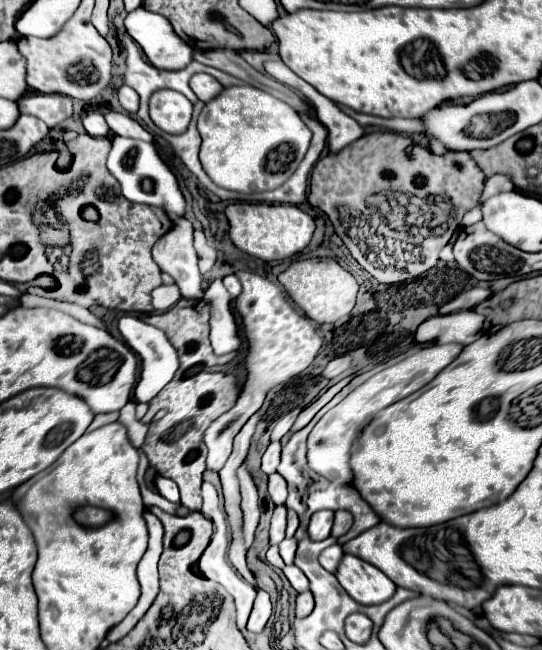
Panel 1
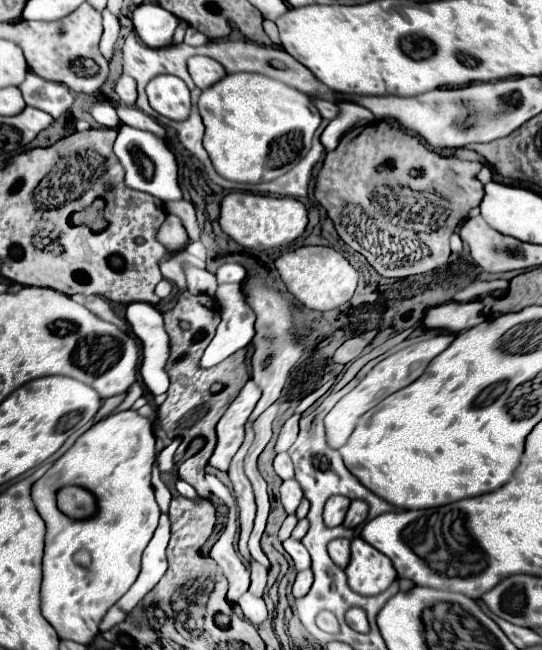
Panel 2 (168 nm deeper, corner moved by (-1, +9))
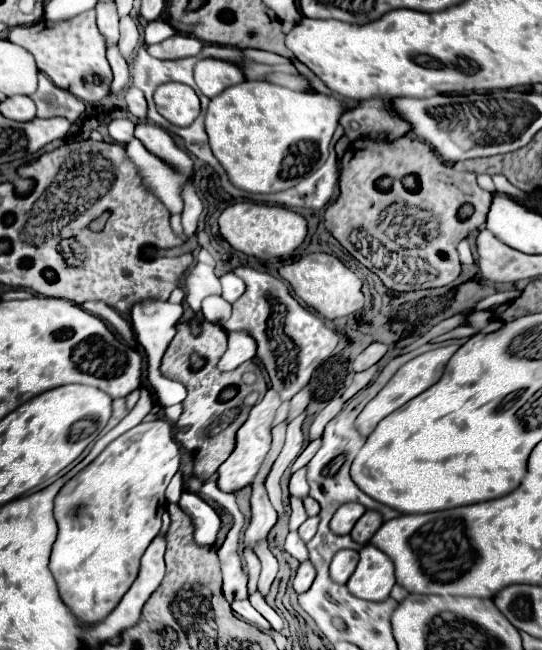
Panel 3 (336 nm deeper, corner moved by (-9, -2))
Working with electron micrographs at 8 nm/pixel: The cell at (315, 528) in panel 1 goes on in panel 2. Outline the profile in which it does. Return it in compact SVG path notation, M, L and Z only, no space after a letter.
M335 495L331 497L327 503L325 503L325 513L323 513L323 519L325 519L325 525L329 527L337 527L343 523L345 519L345 513L351 505L351 499L349 497L341 497L341 495Z

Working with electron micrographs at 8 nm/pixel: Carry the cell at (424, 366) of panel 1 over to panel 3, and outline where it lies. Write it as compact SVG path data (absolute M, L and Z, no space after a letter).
M451 344L451 346L443 346L443 348L435 348L431 352L425 352L413 360L409 360L407 364L403 364L395 374L393 378L389 380L389 384L361 410L361 416L357 416L357 432L361 432L361 436L369 436L373 432L373 428L379 424L381 418L389 416L393 410L401 408L405 402L409 402L411 398L415 398L417 394L425 392L427 388L431 388L443 374L445 370L445 364L449 362L449 358L457 352L459 346Z

